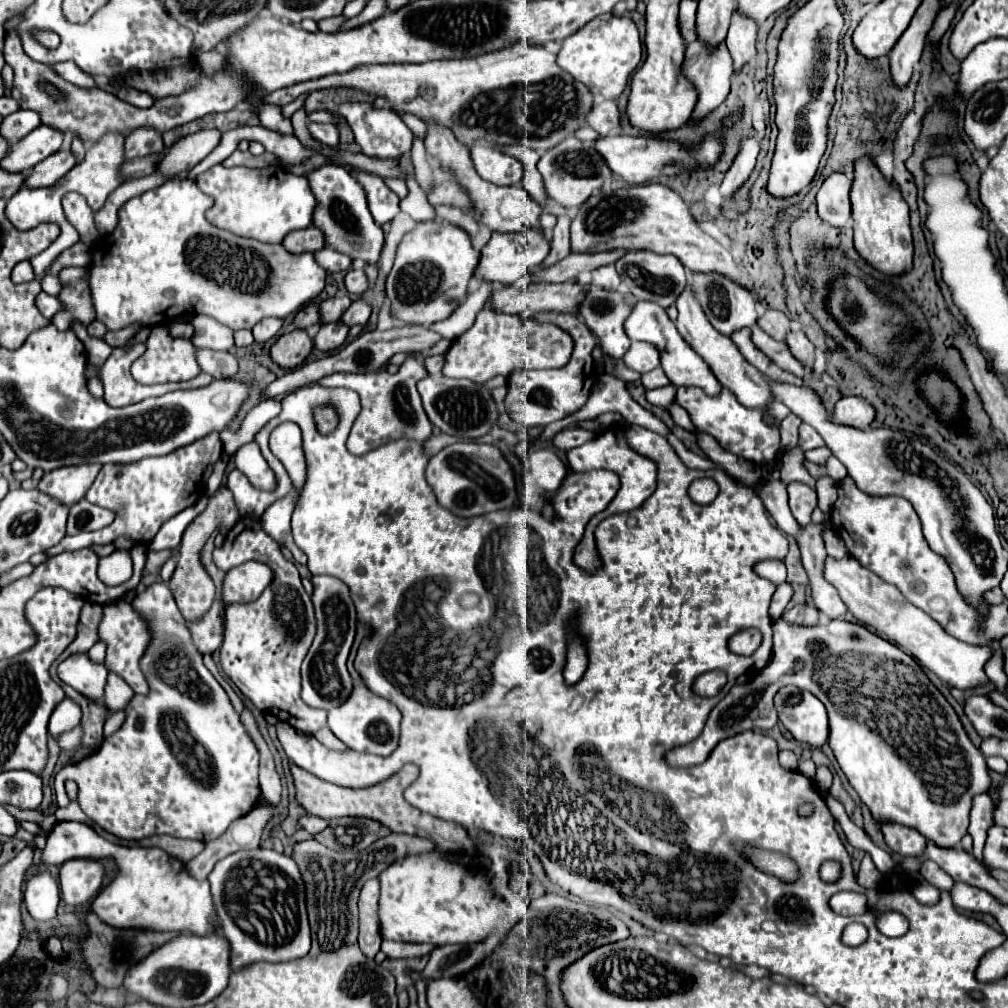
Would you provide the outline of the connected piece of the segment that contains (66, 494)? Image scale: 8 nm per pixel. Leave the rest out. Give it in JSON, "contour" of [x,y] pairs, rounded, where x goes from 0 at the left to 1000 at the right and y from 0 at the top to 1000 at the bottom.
{"contour":[[[81,461],[81,463],[62,463],[58,467],[50,467],[38,479],[38,485],[58,497],[60,501],[71,503],[79,495],[83,495],[89,485],[93,473],[97,471],[99,461]]]}

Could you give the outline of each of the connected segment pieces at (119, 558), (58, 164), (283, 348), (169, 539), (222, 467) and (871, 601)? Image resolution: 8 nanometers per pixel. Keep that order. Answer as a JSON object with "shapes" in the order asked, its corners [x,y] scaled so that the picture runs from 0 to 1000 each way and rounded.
{"shapes":[[[[114,546],[111,550],[98,555],[96,569],[105,580],[119,580],[127,576],[132,568],[128,546]]],[[[58,150],[32,168],[30,176],[26,178],[26,184],[28,186],[52,184],[60,176],[63,176],[73,164],[75,164],[75,154],[71,150]]],[[[292,326],[284,332],[280,332],[268,346],[268,352],[272,360],[276,360],[282,366],[296,364],[304,358],[308,348],[312,346],[310,334],[302,326]]],[[[200,493],[194,501],[175,509],[173,513],[169,513],[161,523],[159,527],[155,529],[155,533],[147,539],[147,545],[149,547],[159,547],[159,545],[175,545],[181,537],[181,531],[185,527],[185,523],[190,519],[190,515],[194,515],[196,507],[200,507],[204,503],[204,497],[206,493]]],[[[220,449],[220,453],[214,457],[212,467],[210,467],[208,475],[206,475],[206,483],[204,483],[206,485],[206,491],[212,491],[216,487],[216,483],[220,479],[220,473],[222,473],[222,467],[224,467],[224,457],[226,457],[226,451]]],[[[821,551],[817,557],[817,574],[831,584],[835,596],[839,598],[841,606],[847,610],[851,618],[861,620],[871,630],[877,630],[881,636],[889,638],[895,646],[899,646],[903,652],[915,658],[915,662],[929,668],[942,682],[960,686],[978,682],[982,678],[982,674],[976,668],[978,656],[982,656],[986,650],[982,642],[960,640],[940,630],[927,614],[923,614],[911,602],[901,598],[897,590],[891,586],[891,582],[875,576],[871,570],[855,563],[849,555],[827,555]]]]}

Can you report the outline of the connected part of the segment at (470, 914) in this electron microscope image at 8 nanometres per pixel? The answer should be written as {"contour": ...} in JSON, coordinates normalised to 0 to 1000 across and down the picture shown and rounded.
{"contour":[[[435,844],[391,856],[377,868],[377,880],[377,926],[381,932],[431,938],[468,936],[480,932],[496,910],[494,902],[460,902],[464,894],[492,894],[492,882],[480,866],[444,856]]]}

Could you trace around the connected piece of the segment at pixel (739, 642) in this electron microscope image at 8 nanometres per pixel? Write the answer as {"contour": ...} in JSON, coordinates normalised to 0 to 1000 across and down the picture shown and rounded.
{"contour":[[[736,624],[722,636],[724,646],[730,650],[744,652],[756,638],[756,628],[752,624]]]}

